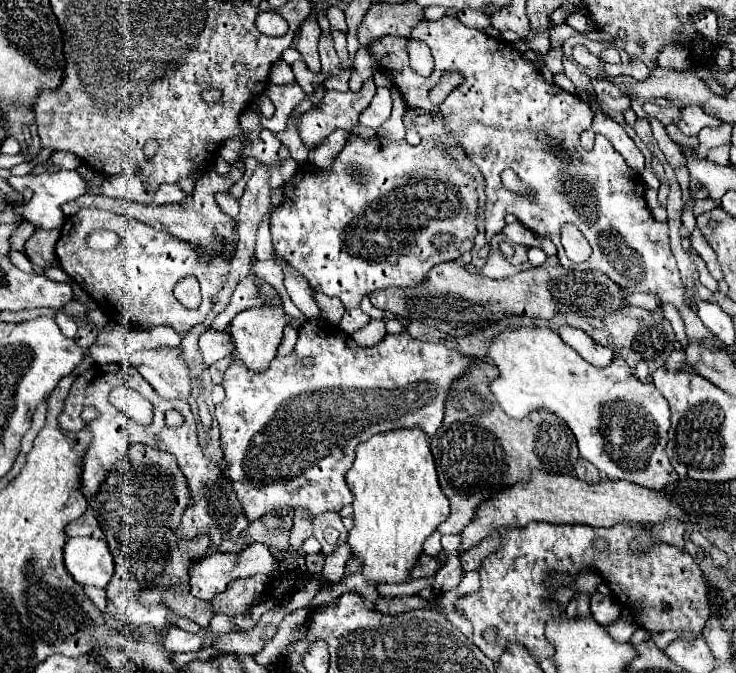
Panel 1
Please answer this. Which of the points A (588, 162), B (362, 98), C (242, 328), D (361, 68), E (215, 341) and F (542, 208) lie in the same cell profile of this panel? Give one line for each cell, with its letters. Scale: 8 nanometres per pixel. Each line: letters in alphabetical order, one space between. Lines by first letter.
A F
B
C
D
E

